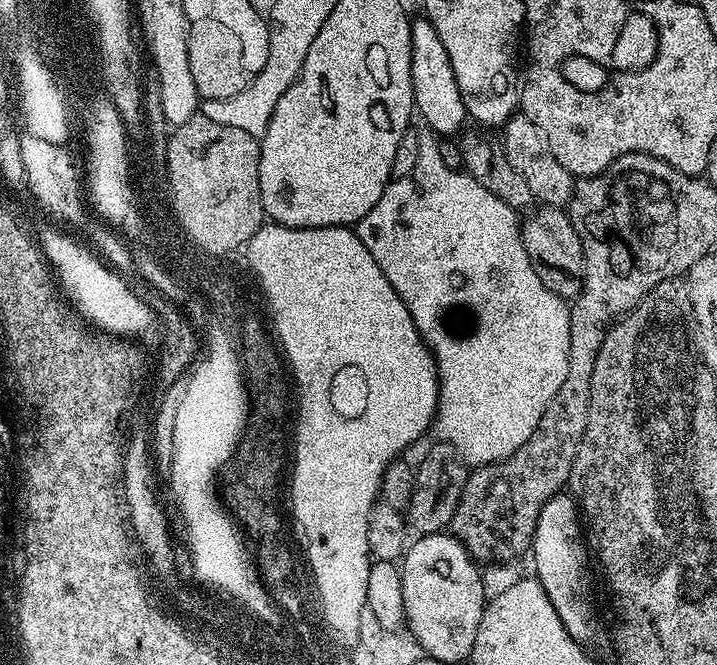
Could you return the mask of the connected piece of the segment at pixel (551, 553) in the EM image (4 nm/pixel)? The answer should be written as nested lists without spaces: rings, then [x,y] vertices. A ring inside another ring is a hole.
[[[568,494],[551,496],[538,514],[530,557],[536,563],[535,579],[539,580],[542,590],[546,590],[546,598],[550,598],[558,618],[562,618],[562,626],[566,626],[576,640],[588,642],[596,632],[596,620],[588,597],[588,552],[584,549],[584,536],[586,540],[575,499]]]

